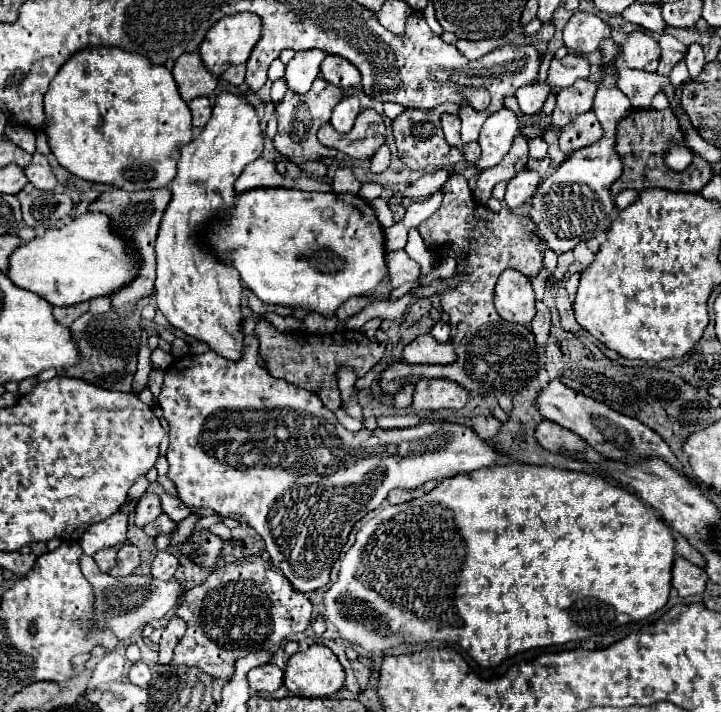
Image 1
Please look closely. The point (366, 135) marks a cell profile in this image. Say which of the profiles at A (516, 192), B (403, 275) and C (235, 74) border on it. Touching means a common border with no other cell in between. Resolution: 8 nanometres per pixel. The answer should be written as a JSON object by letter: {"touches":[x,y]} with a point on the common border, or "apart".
{"A":"apart","B":"apart","C":"apart"}

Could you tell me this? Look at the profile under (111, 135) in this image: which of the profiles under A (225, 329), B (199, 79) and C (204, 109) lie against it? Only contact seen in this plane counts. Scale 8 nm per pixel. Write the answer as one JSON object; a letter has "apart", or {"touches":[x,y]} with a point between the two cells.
{"A":{"touches":[177,161]},"B":{"touches":[177,88]},"C":{"touches":[191,114]}}

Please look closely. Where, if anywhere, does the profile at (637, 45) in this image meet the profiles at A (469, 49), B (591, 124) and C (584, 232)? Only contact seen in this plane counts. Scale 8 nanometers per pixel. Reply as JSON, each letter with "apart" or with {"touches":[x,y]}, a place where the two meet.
{"A":"apart","B":"apart","C":{"touches":[620,53]}}

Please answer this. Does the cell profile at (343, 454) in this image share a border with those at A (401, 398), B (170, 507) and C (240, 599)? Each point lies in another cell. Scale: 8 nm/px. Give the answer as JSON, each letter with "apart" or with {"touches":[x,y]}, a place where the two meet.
{"A":"apart","B":{"touches":[183,502]},"C":{"touches":[287,578]}}

